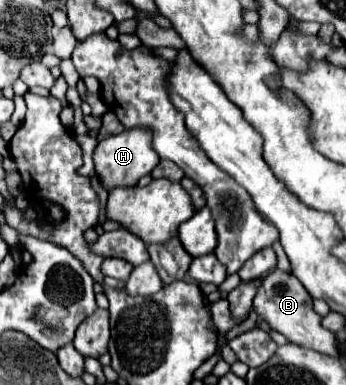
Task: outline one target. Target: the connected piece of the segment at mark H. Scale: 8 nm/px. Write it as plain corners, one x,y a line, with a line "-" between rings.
141,127
125,129
117,135
109,135
107,139
101,139
93,153
95,159
95,171
101,177
101,183
109,189
121,187
121,185
135,185
141,177
149,175
153,167
159,163
159,155
155,155
155,149
151,147
151,131
143,131

